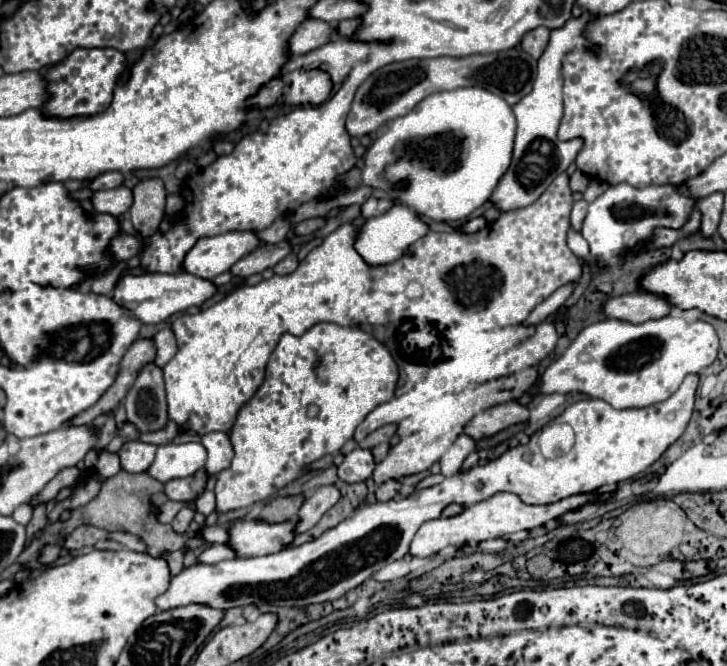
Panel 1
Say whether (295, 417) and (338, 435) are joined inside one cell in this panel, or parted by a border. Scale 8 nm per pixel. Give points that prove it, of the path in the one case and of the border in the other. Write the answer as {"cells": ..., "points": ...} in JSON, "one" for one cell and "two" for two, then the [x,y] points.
{"cells":"one","points":[[315,425]]}

